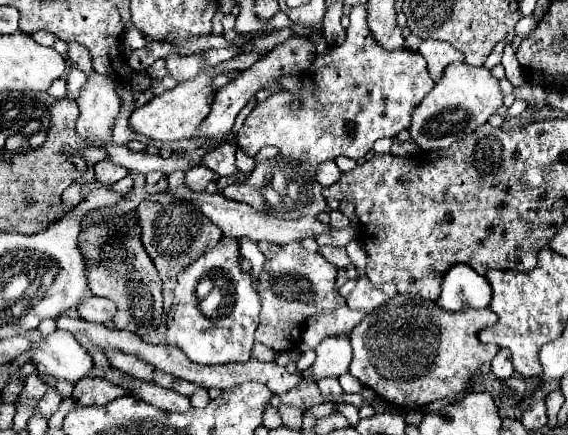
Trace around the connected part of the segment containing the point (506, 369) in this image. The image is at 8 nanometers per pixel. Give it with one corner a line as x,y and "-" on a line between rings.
500,349
498,355
494,357
492,361
492,373
498,377
498,379
508,379
512,377
514,369
512,369
512,361
510,361
510,351
506,349

